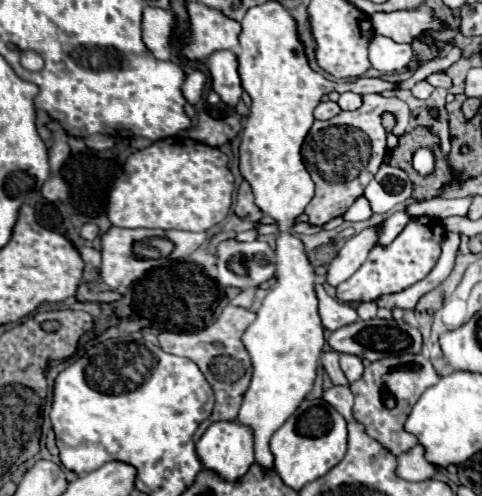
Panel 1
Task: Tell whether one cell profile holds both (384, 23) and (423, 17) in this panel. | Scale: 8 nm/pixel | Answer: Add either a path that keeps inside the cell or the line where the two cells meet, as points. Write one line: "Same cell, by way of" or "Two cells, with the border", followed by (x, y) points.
Same cell, by way of (404, 18)

